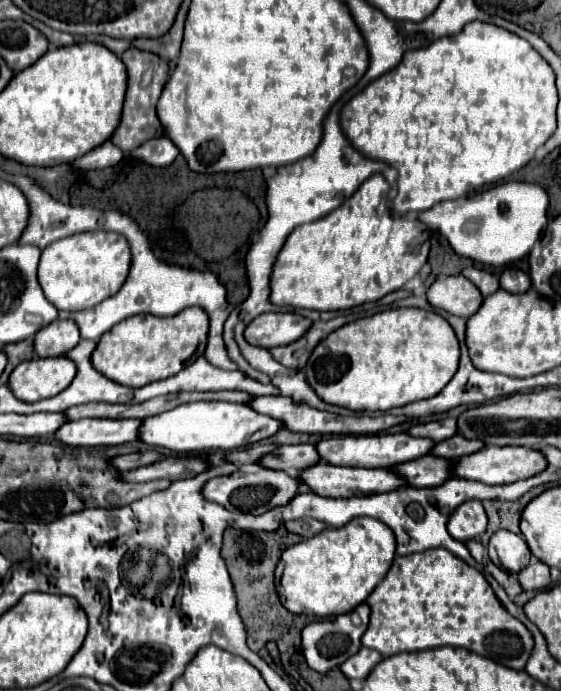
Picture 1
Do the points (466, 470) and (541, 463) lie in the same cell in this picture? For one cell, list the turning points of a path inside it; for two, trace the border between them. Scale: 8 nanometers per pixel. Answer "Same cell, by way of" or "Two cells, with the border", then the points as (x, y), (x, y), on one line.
Same cell, by way of (505, 468), (540, 465)

